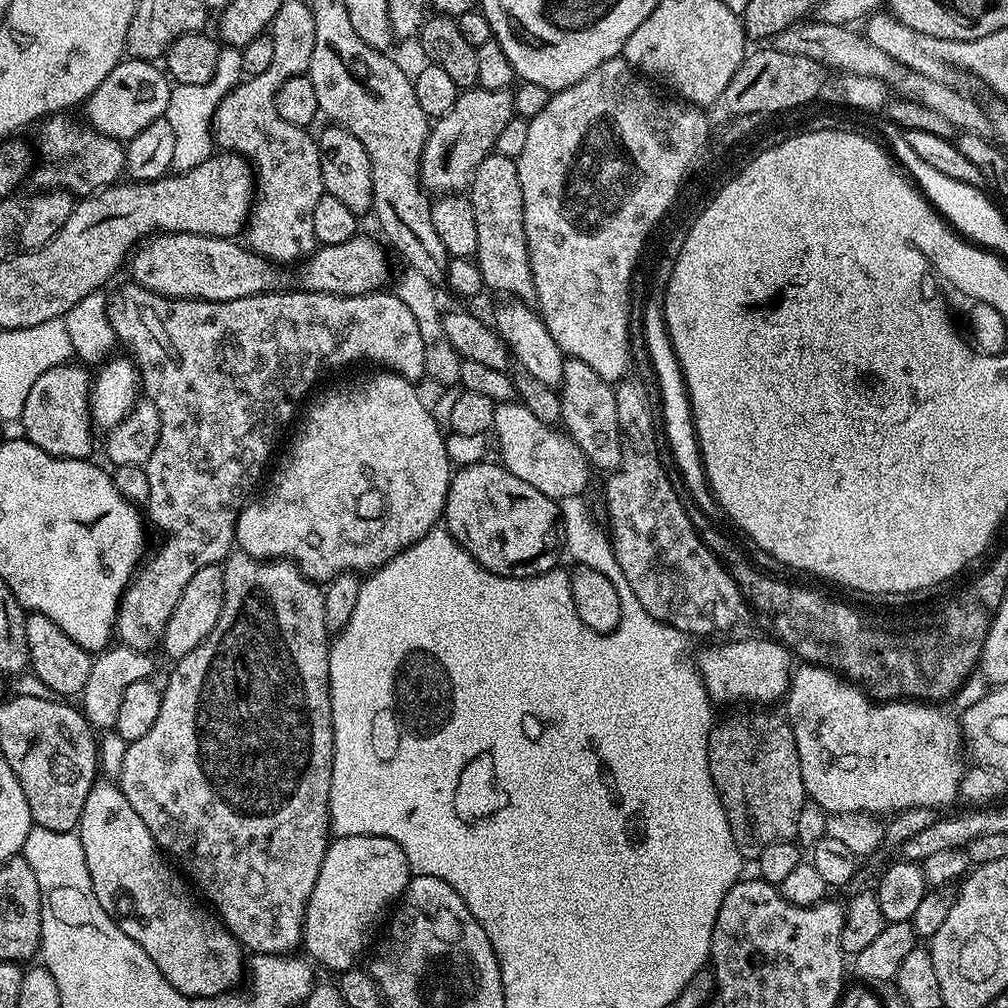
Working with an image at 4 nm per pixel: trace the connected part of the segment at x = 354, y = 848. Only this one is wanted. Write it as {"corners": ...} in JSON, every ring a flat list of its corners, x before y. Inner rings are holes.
{"corners":[[381,836,335,837,322,858,322,870,318,870,314,890,308,899,303,951,308,951,307,955,317,965,333,968,336,974,353,967,359,961,356,959,364,951,369,951,380,919,382,924,390,909,403,896,409,879,406,854,402,854,398,842,390,842,390,838]]}

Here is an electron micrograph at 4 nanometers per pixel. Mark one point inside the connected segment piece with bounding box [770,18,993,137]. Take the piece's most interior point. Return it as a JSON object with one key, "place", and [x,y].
{"place":[838,46]}

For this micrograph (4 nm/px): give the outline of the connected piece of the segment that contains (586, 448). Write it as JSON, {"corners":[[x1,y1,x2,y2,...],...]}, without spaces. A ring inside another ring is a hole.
{"corners":[[568,358,564,361,558,393,561,402,560,424,563,431,579,446,593,469,601,468,604,474,615,472,622,462,615,387,598,378,596,371,590,370,586,362]]}

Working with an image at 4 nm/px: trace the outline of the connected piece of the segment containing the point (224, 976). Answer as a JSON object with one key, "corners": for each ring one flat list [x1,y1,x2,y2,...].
{"corners":[[100,778,92,785,90,794,86,794,86,806,82,806,78,835,86,854,86,870,90,870,94,898,102,902,102,910,106,910,110,918,114,918,122,934,134,938,134,942,138,942,138,946,142,946,142,950,150,954,150,962,154,962,154,966,162,970,162,978,166,978,166,982,170,982,174,990,184,996,218,996,231,993,235,989,232,987,243,976,245,979,245,949,219,915,213,914,203,903,200,905,188,893,189,885,185,877,166,859,150,830,146,830,146,822,142,822,138,814,134,814,134,806,126,802,126,794,122,794,119,783]]}

